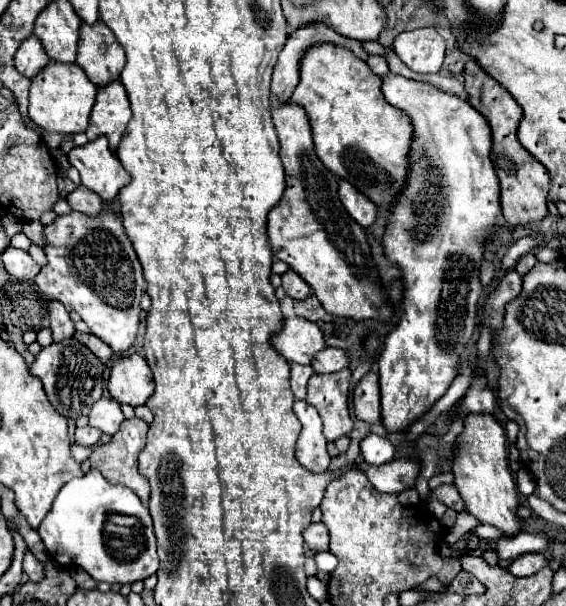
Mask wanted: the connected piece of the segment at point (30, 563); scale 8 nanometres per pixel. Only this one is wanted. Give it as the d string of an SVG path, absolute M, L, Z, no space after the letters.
M27 549L23 559L23 571L29 577L29 581L41 581L43 579L43 563Z

